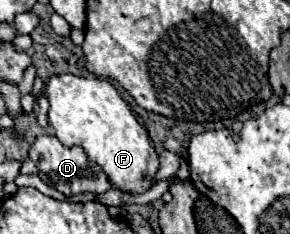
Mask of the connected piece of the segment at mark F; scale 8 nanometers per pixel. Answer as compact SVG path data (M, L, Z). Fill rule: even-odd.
M74 74L52 76L44 94L50 102L48 122L54 128L56 138L68 148L84 148L88 160L106 172L110 184L126 194L142 194L156 184L158 154L146 128L138 122L110 80L82 78Z

